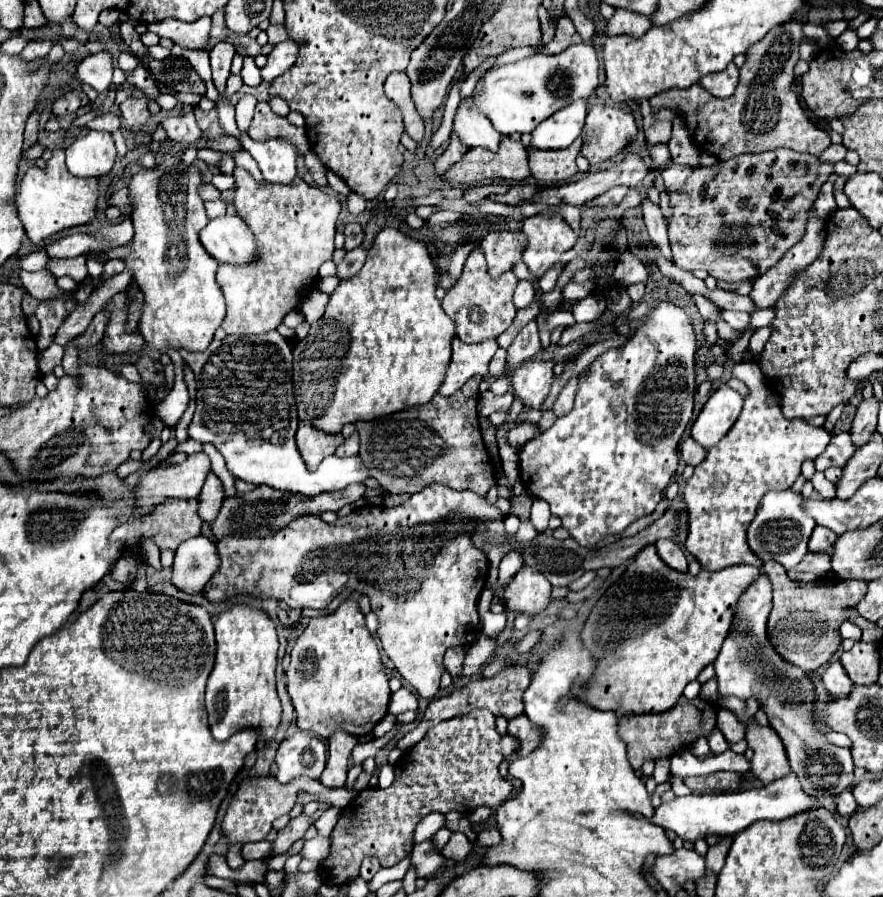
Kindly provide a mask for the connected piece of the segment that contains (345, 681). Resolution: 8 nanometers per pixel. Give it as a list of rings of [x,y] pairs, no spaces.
[[[343,601],[333,615],[313,617],[291,651],[291,663],[285,675],[287,693],[297,715],[297,727],[303,731],[313,731],[315,735],[323,737],[323,741],[327,741],[327,737],[331,737],[335,731],[345,731],[357,737],[367,735],[387,715],[391,691],[387,685],[387,675],[381,669],[379,647],[367,631],[363,619],[365,615],[359,611],[357,601]]]

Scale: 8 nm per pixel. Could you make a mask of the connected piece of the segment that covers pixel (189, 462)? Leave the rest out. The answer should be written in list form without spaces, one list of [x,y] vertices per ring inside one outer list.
[[[193,453],[181,465],[155,467],[155,469],[147,471],[145,475],[141,475],[141,479],[137,481],[137,487],[135,487],[135,509],[143,515],[149,515],[165,499],[193,499],[193,497],[199,497],[201,487],[203,487],[209,471],[211,471],[211,461],[205,453]]]

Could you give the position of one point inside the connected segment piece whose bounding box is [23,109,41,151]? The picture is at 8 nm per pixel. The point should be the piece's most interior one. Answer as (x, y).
(33, 122)

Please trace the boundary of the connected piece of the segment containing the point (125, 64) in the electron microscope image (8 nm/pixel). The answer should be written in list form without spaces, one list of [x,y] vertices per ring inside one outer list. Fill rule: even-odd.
[[[121,53],[121,55],[119,55],[119,69],[125,73],[125,81],[123,84],[134,87],[134,83],[129,78],[129,73],[131,73],[137,65],[139,65],[139,63],[137,63],[137,57],[133,57],[131,53]]]

